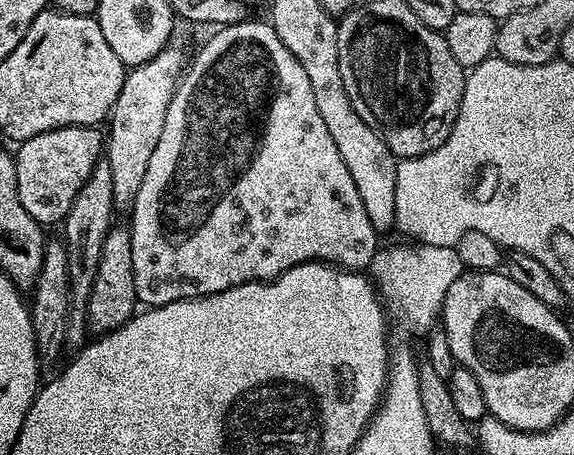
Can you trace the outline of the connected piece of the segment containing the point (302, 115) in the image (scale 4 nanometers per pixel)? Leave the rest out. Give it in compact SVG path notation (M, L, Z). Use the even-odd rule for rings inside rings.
M252 21L236 22L233 26L222 26L215 31L216 35L197 52L196 59L193 62L191 59L176 88L176 95L170 100L170 108L166 108L166 124L162 124L162 136L158 136L158 145L150 155L146 176L142 176L142 188L138 188L138 196L130 208L134 288L137 299L145 307L201 298L247 282L266 282L303 262L323 260L346 270L364 272L369 269L378 249L378 232L374 224L370 224L370 216L366 216L366 204L362 204L362 196L358 196L358 187L338 152L338 144L334 144L326 123L318 113L318 103L314 101L314 91L310 88L306 71L302 64L298 64L298 60L294 60L290 48L278 40L278 32L274 32L271 24L267 21Z

